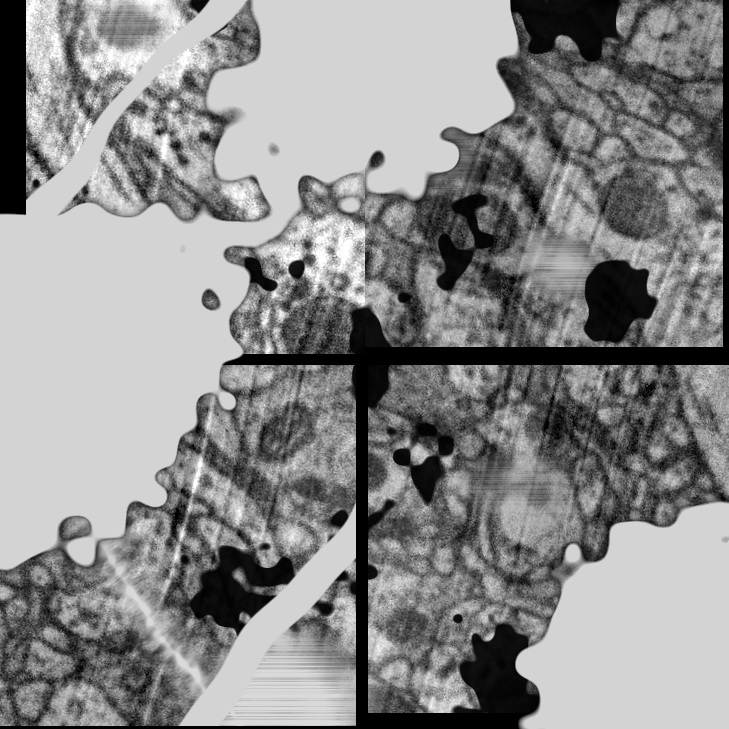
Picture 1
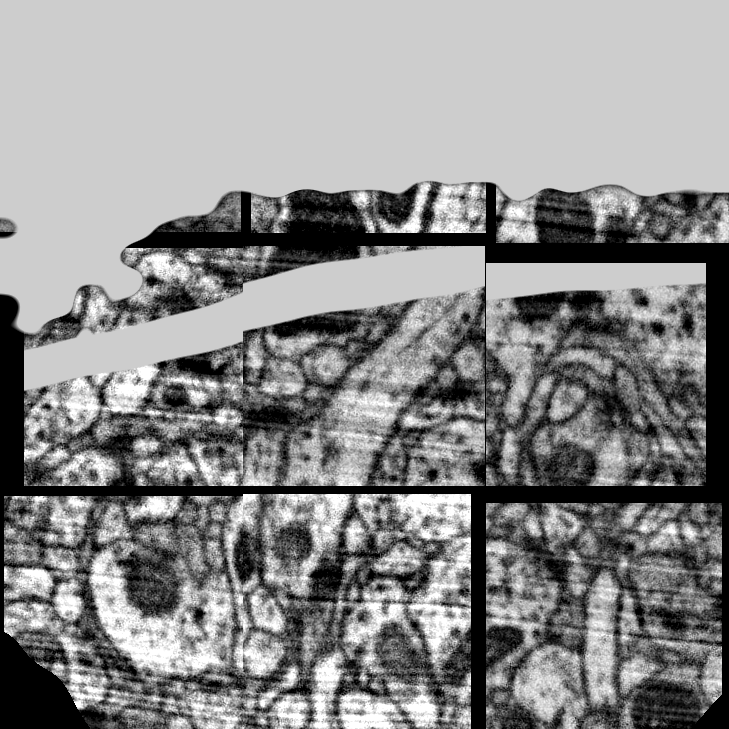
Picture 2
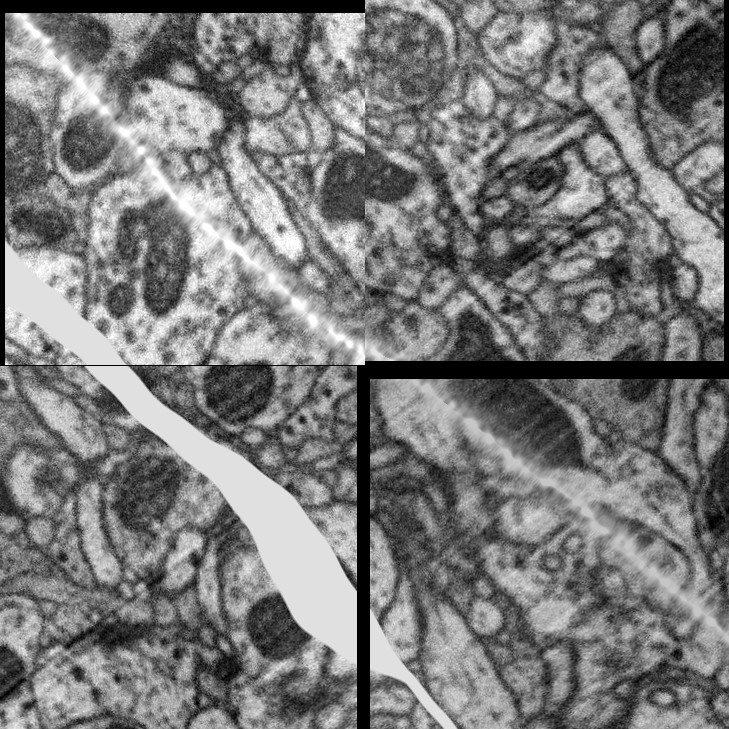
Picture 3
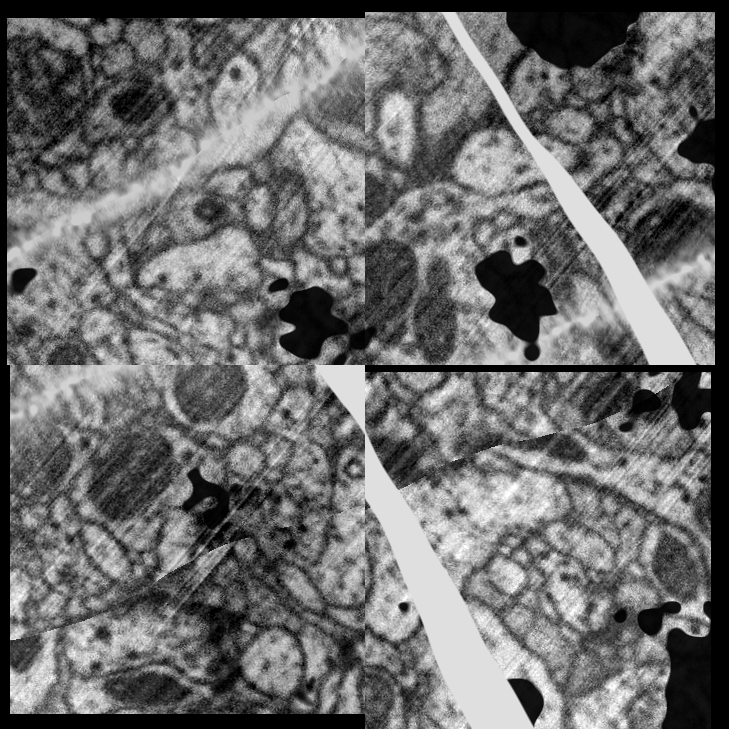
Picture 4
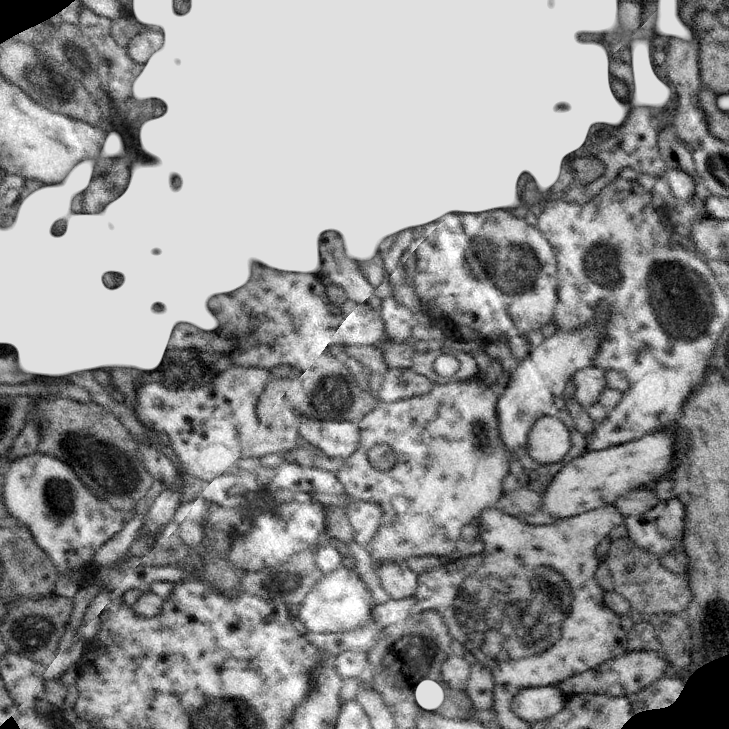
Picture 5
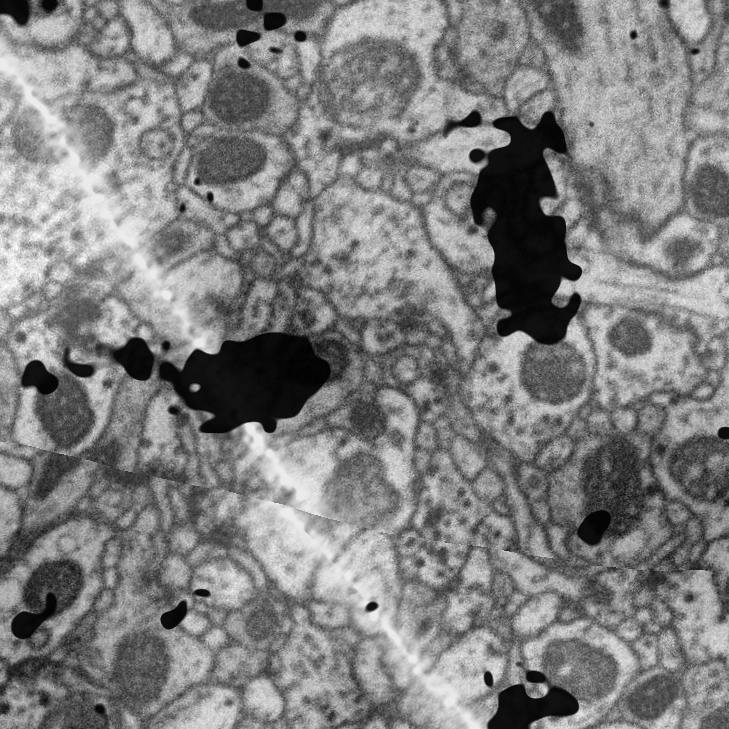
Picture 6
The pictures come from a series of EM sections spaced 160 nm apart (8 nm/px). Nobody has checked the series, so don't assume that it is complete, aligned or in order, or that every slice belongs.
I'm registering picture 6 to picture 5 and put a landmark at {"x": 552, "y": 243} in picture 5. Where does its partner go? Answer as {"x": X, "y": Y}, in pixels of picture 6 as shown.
{"x": 594, "y": 372}

